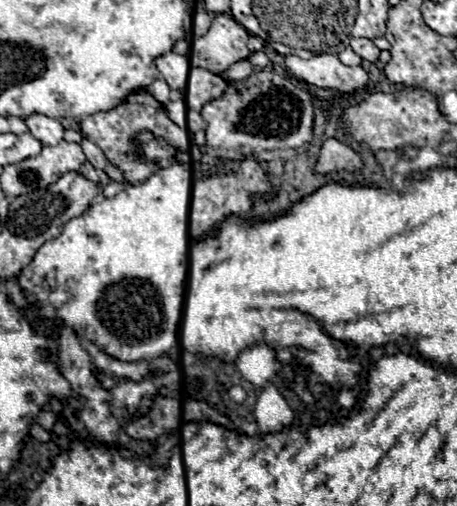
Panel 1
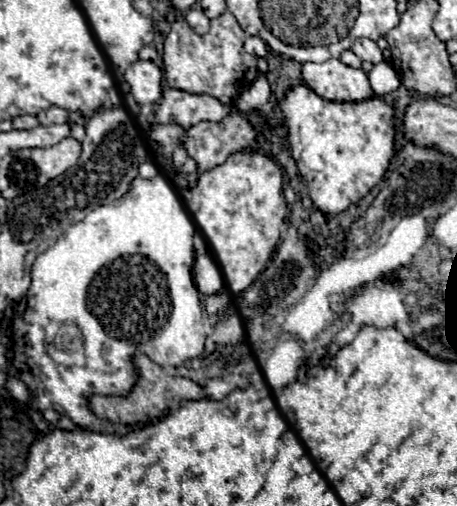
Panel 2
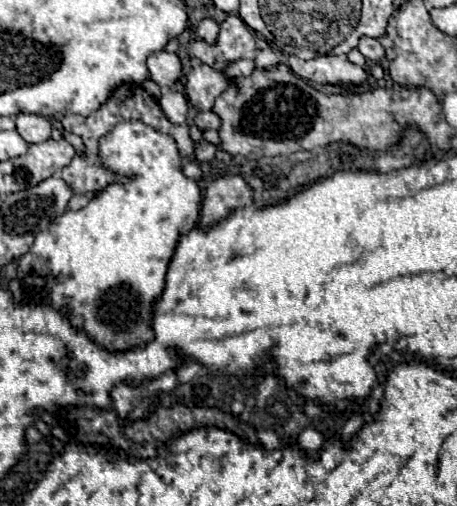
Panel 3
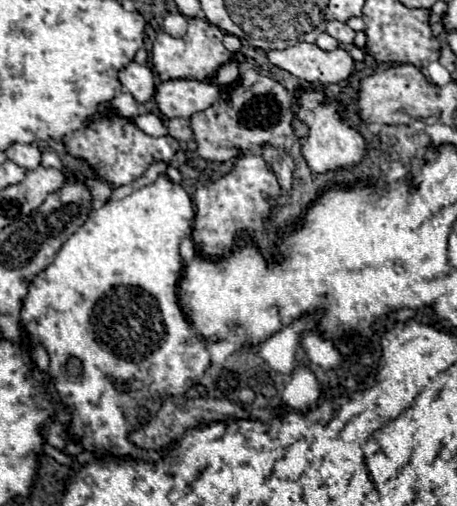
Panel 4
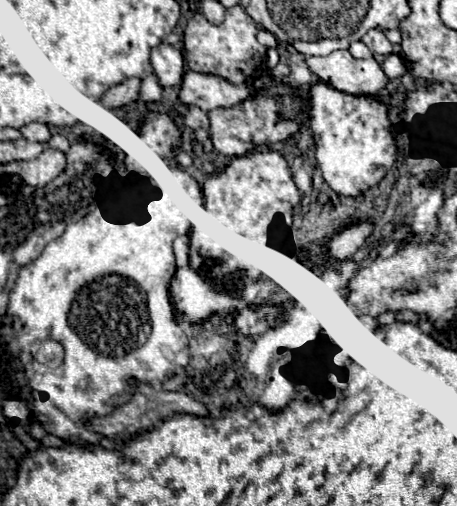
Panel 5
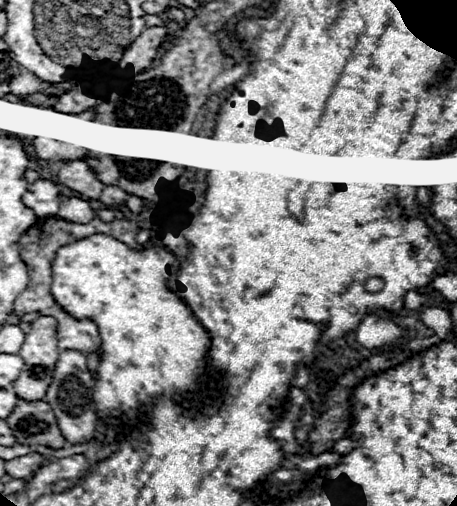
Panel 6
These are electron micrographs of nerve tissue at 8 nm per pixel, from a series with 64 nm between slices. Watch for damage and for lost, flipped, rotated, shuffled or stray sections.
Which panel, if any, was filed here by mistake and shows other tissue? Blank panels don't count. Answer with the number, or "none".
none

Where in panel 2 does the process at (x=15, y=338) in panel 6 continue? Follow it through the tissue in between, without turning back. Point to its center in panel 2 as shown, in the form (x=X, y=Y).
(x=53, y=115)

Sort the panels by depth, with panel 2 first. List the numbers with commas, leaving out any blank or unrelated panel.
2, 5, 4, 1, 3, 6

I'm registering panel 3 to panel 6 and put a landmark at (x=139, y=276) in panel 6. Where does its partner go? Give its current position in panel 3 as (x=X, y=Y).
(x=162, y=192)

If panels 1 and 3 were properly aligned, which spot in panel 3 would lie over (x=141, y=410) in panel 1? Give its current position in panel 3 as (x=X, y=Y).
(x=130, y=409)

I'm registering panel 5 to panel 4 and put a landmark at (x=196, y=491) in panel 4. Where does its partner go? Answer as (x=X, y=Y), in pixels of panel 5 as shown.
(x=161, y=486)

